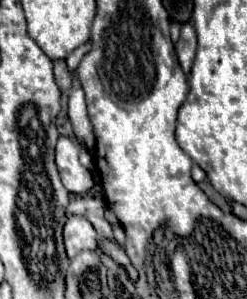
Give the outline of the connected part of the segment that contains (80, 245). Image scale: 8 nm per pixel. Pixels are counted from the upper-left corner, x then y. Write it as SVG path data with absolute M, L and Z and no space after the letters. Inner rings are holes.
M73 215L65 223L63 243L65 243L65 249L67 249L67 257L73 259L79 251L97 247L97 233L87 219Z

